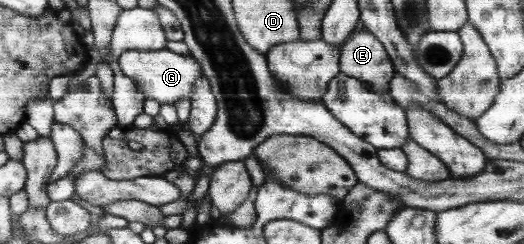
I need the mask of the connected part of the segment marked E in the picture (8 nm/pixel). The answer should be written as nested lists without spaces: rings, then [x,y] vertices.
[[[365,28],[353,31],[340,49],[340,73],[355,77],[375,92],[388,96],[396,70],[374,34]]]

